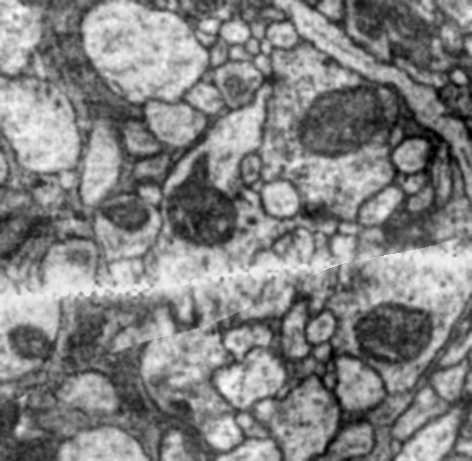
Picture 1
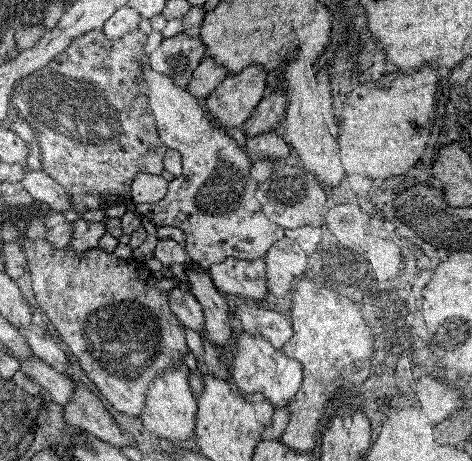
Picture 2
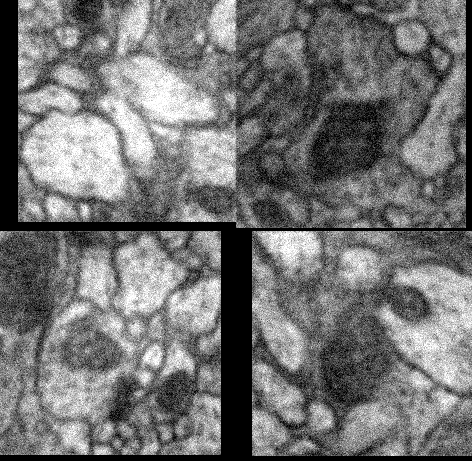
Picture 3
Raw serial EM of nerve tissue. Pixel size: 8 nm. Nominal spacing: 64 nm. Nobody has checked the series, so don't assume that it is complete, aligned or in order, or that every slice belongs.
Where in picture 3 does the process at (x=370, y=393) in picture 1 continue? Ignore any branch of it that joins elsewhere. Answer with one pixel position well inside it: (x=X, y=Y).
(x=96, y=279)

